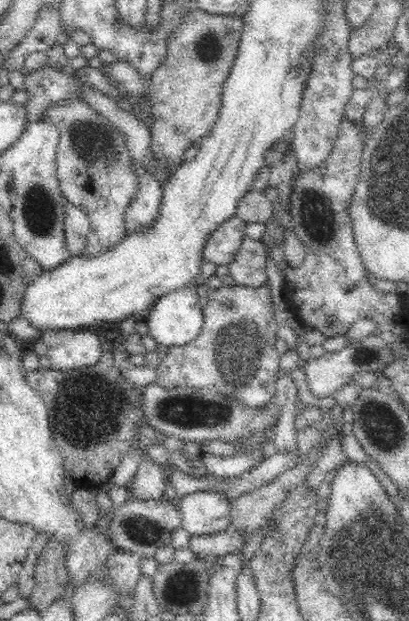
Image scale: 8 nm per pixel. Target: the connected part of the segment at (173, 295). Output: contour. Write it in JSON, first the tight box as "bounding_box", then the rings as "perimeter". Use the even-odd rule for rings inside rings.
{"bounding_box":[145,285,204,347],"perimeter":[[[190,285],[164,295],[149,310],[149,313],[150,316],[145,321],[149,329],[148,333],[154,337],[158,345],[164,345],[164,347],[182,347],[194,341],[204,327],[203,301],[197,293],[197,287],[190,287]]]}

